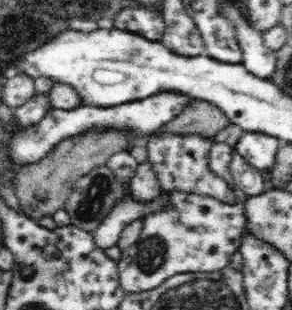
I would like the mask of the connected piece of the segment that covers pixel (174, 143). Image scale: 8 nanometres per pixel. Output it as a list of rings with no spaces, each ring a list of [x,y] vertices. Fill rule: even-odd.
[[[154,133],[146,142],[147,162],[152,167],[163,195],[168,195],[170,191],[187,191],[188,194],[203,195],[212,197],[220,202],[234,203],[235,192],[224,179],[214,175],[210,170],[210,151],[214,145],[213,138],[199,137],[197,134],[187,134],[183,137],[172,135],[157,135]]]

